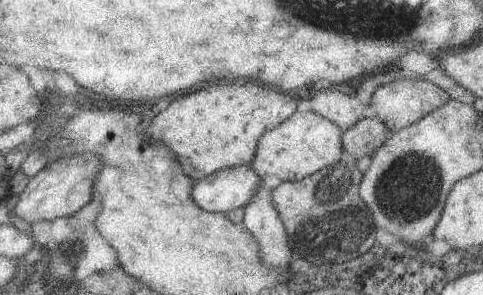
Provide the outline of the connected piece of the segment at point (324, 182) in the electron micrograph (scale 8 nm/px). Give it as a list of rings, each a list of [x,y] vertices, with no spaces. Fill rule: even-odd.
[[[344,159],[304,179],[286,181],[274,188],[272,199],[289,232],[290,247],[316,265],[344,263],[366,253],[374,243],[372,215],[360,196],[362,174]],[[332,249],[330,253],[326,253]]]

